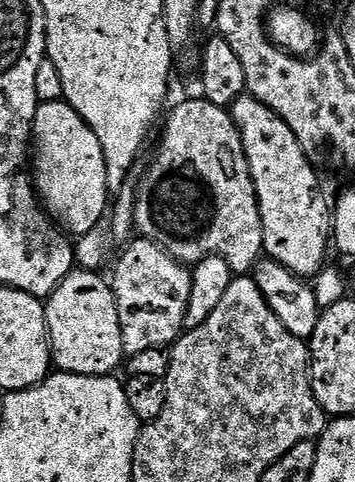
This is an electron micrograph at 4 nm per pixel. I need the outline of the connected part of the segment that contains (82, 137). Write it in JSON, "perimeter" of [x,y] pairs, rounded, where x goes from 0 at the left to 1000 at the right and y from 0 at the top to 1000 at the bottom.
{"perimeter":[[[180,207],[121,212],[107,218],[93,251],[99,309],[87,320],[87,367],[104,409],[141,452],[186,488],[225,490],[287,467],[313,427],[301,382],[301,340],[279,282]]]}

